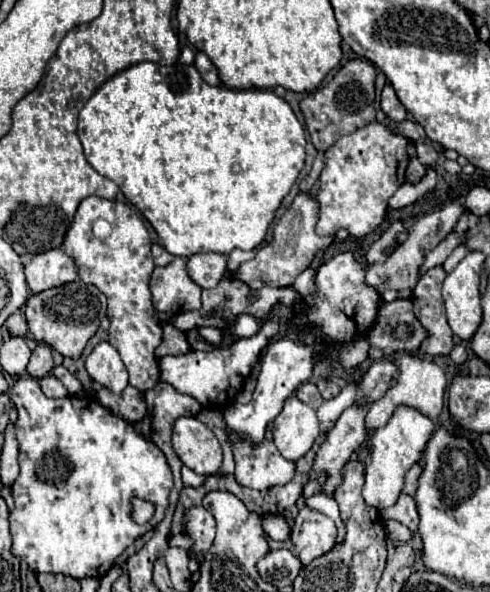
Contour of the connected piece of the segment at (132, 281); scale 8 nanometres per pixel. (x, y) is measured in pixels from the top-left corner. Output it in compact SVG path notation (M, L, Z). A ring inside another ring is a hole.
M88 197L80 203L72 227L66 233L64 251L74 259L80 279L98 287L108 299L108 341L118 349L128 369L130 385L140 391L152 389L160 381L154 349L162 341L162 327L154 317L156 311L150 301L148 281L150 273L154 271L154 261L150 257L150 237L144 221L126 203L108 201L102 197ZM98 217L110 221L112 225L112 233L104 241L92 235L92 223Z

